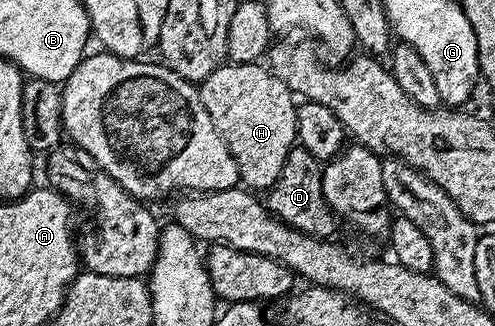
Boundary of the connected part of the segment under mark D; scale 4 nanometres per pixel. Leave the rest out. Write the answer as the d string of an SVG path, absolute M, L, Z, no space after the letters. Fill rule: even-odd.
M299 144L294 146L287 160L283 162L283 172L279 172L275 184L267 191L267 205L276 218L280 218L291 228L312 238L329 240L336 235L333 233L339 224L323 196L322 169L322 163L315 156L311 156L311 152L307 152Z

